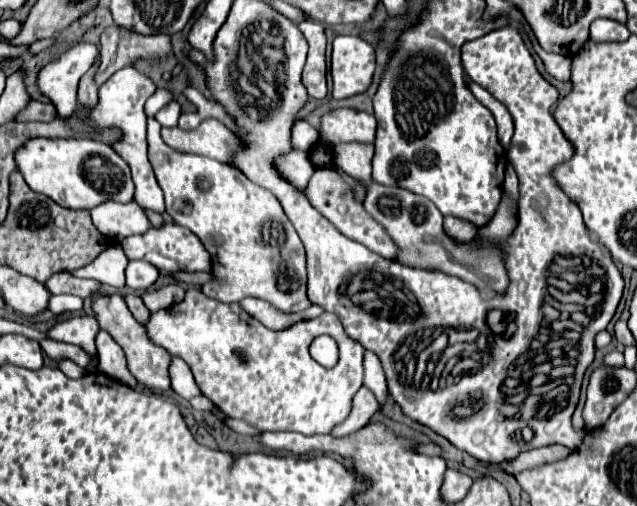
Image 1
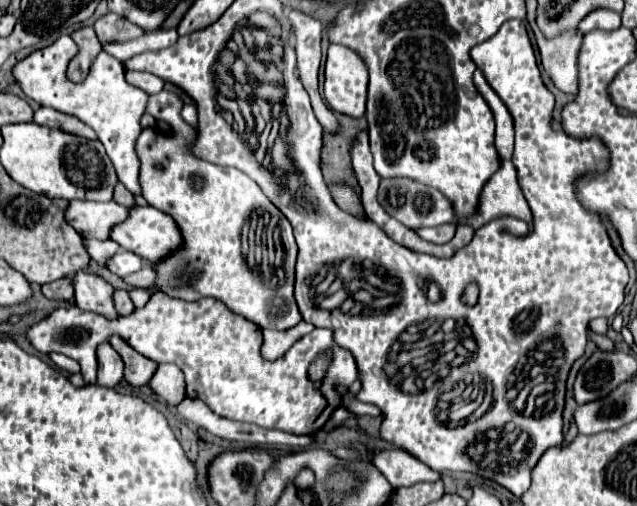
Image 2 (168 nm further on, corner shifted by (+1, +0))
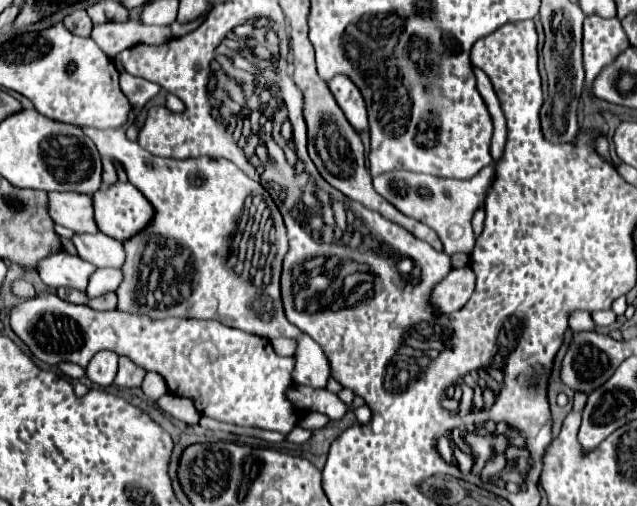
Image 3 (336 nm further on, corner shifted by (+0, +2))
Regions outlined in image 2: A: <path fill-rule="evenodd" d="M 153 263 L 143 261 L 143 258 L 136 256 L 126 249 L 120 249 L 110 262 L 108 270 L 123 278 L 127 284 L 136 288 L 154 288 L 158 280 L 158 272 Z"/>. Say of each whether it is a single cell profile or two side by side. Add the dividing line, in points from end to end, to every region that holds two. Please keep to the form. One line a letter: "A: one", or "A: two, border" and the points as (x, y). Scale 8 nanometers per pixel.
A: two, border (145, 261), (138, 271), (122, 277)

